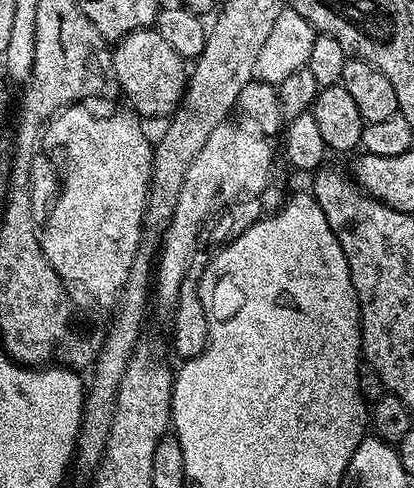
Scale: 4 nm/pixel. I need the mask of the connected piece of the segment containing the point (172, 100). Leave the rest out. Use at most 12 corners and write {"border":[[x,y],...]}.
{"border":[[152,27],[116,41],[115,84],[142,118],[172,117],[187,60]]}

